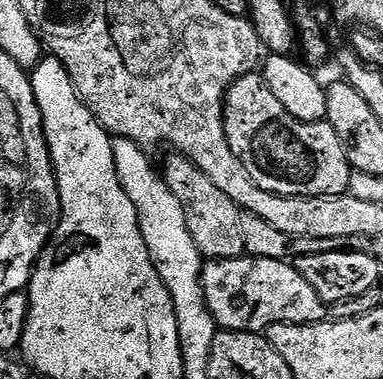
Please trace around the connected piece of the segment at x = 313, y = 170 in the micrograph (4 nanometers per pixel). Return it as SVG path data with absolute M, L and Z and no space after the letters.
M251 72L243 78L237 78L230 85L230 91L226 93L226 101L222 107L222 119L224 120L224 132L228 136L228 144L240 160L240 164L248 172L248 176L264 192L278 194L282 198L292 196L336 196L345 194L350 184L350 161L346 155L344 144L340 136L336 136L336 128L325 120L321 122L301 122L296 120L272 96L268 84L263 80L261 73Z

